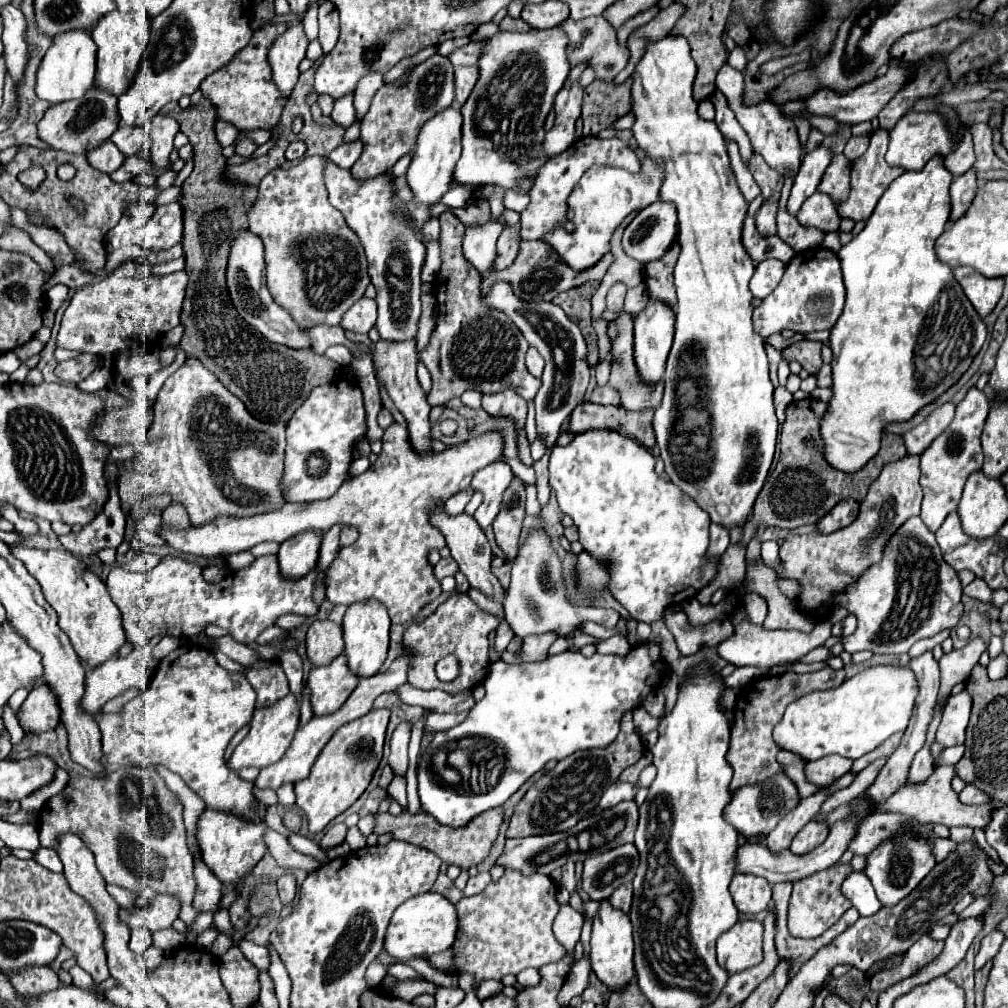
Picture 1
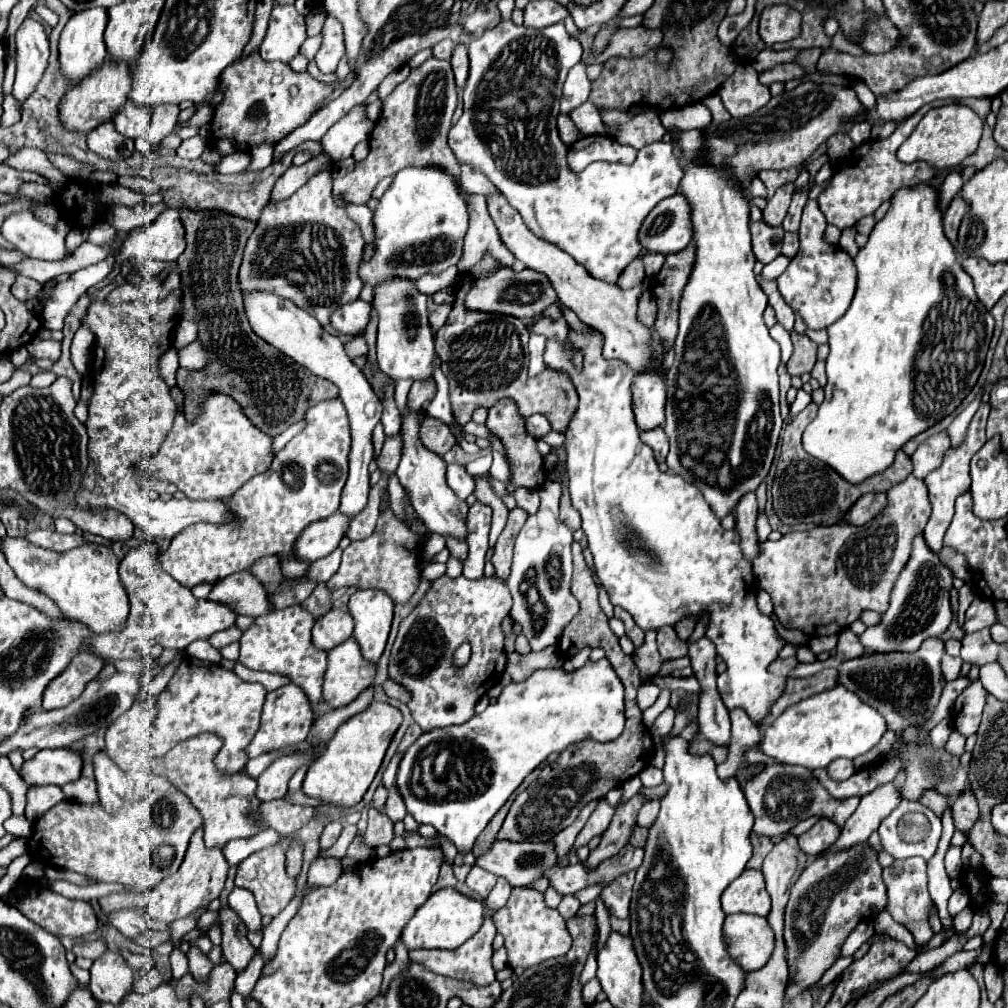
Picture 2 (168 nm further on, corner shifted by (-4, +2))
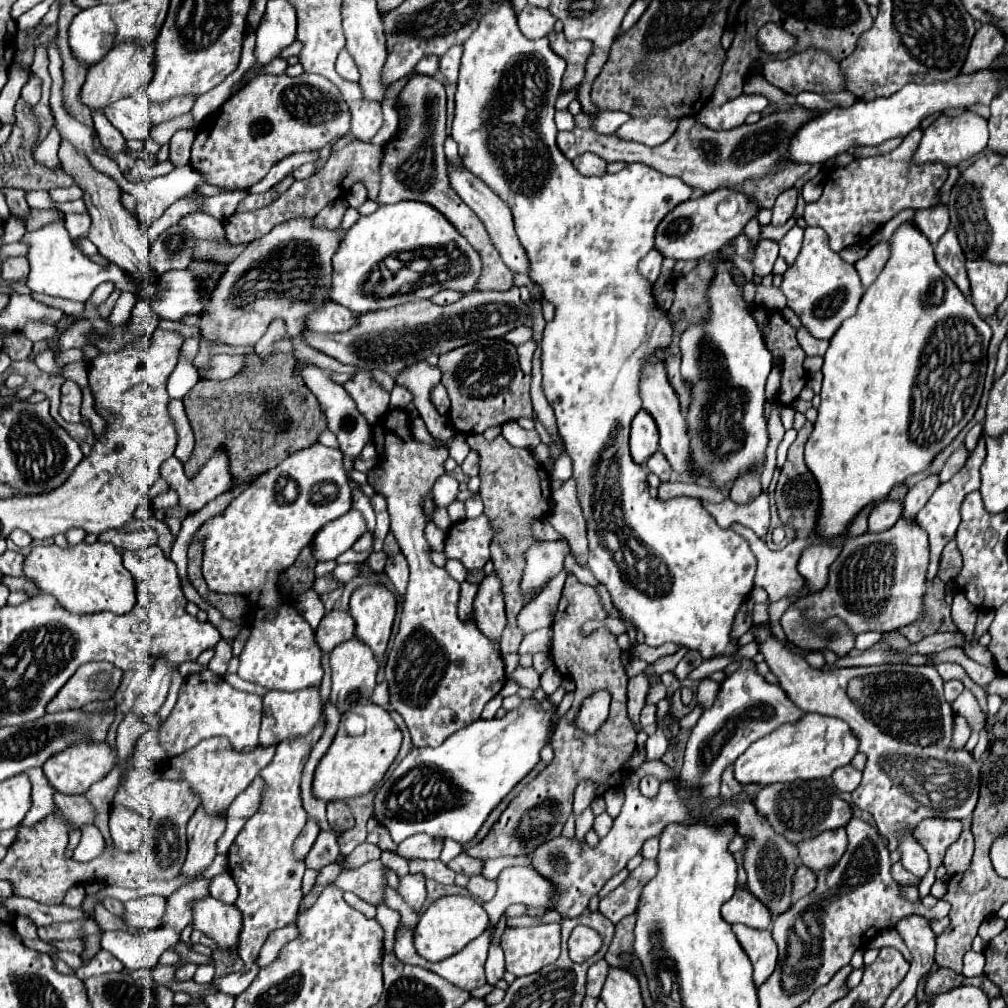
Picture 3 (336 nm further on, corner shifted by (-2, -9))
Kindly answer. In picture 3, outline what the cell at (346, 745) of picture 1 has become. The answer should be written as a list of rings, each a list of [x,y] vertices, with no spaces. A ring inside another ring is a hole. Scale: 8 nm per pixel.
[[[369,703],[369,705],[359,705],[355,711],[359,715],[363,715],[367,721],[365,733],[349,735],[347,729],[343,725],[339,725],[339,731],[337,731],[331,747],[327,749],[327,753],[323,755],[323,759],[319,761],[319,765],[315,769],[313,797],[321,799],[325,803],[345,801],[345,799],[361,797],[361,795],[369,793],[383,779],[385,771],[393,763],[393,759],[401,747],[401,741],[403,741],[403,735],[399,731],[399,727],[395,725],[395,721],[391,719],[387,709]]]

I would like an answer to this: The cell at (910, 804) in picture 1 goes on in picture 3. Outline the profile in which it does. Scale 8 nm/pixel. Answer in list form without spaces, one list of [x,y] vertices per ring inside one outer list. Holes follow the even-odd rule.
[[[955,717],[955,727],[953,727],[953,749],[963,749],[967,739],[971,735],[971,729],[963,717]]]

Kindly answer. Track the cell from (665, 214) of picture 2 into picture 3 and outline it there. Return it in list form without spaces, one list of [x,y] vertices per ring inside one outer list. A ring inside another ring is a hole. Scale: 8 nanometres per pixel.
[[[717,189],[711,193],[705,193],[703,197],[689,199],[681,205],[677,205],[657,227],[655,231],[655,249],[663,257],[671,257],[675,261],[679,259],[699,259],[705,255],[711,255],[725,247],[729,241],[733,241],[749,221],[749,217],[757,215],[759,205],[753,203],[753,199],[745,197],[737,189]]]

